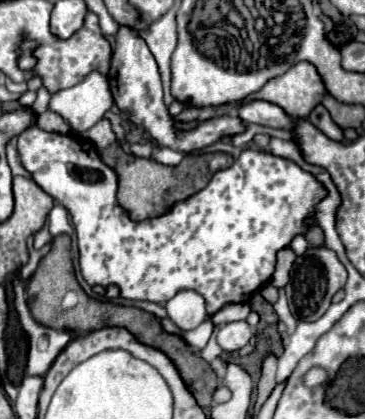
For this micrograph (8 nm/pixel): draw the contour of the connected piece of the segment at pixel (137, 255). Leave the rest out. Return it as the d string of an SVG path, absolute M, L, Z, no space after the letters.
M37 125L25 129L17 141L23 167L33 175L35 183L73 217L85 281L103 287L117 285L121 297L153 303L167 303L179 291L193 289L205 299L209 317L223 305L249 303L251 295L271 279L277 251L289 247L293 237L305 235L315 225L315 205L327 195L327 189L291 159L275 157L273 153L259 149L243 149L237 161L231 167L217 171L205 189L175 203L159 217L133 221L117 203L117 173L101 161L93 147L91 141L73 135L47 133Z

